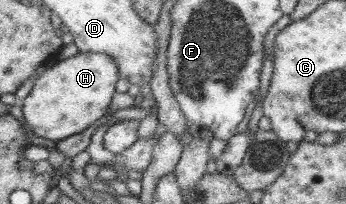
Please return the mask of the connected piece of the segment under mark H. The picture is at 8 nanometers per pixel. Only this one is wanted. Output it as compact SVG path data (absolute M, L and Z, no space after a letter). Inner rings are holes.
M79 52L69 59L59 60L34 81L33 89L21 101L28 130L53 142L81 133L107 115L119 79L117 63L106 53Z

